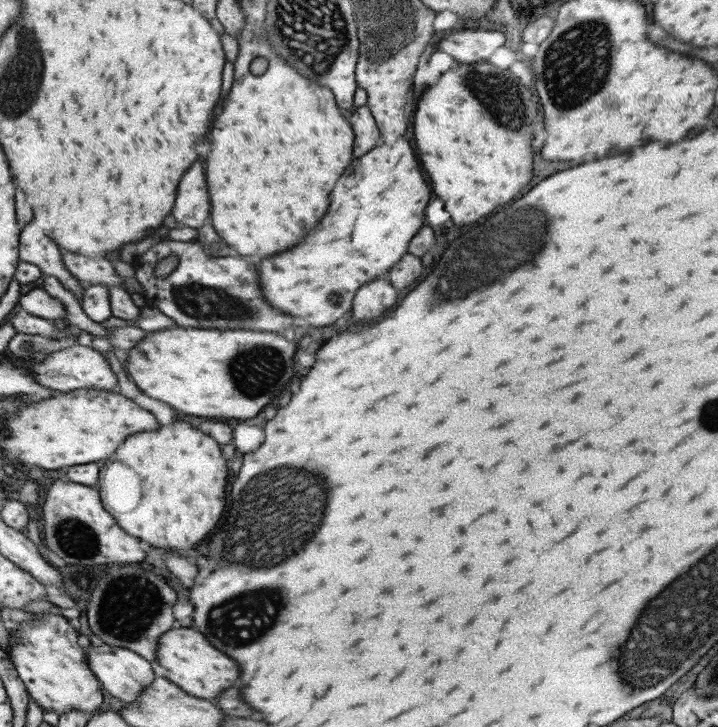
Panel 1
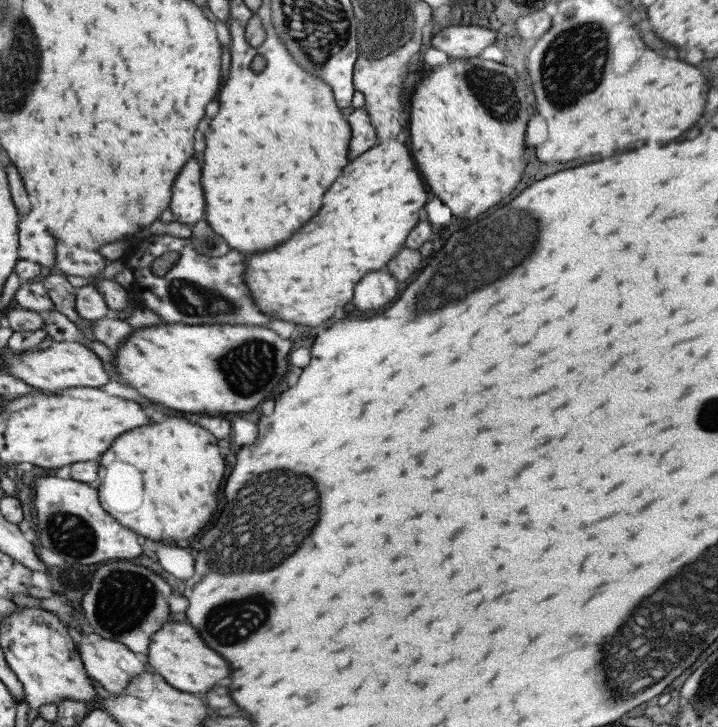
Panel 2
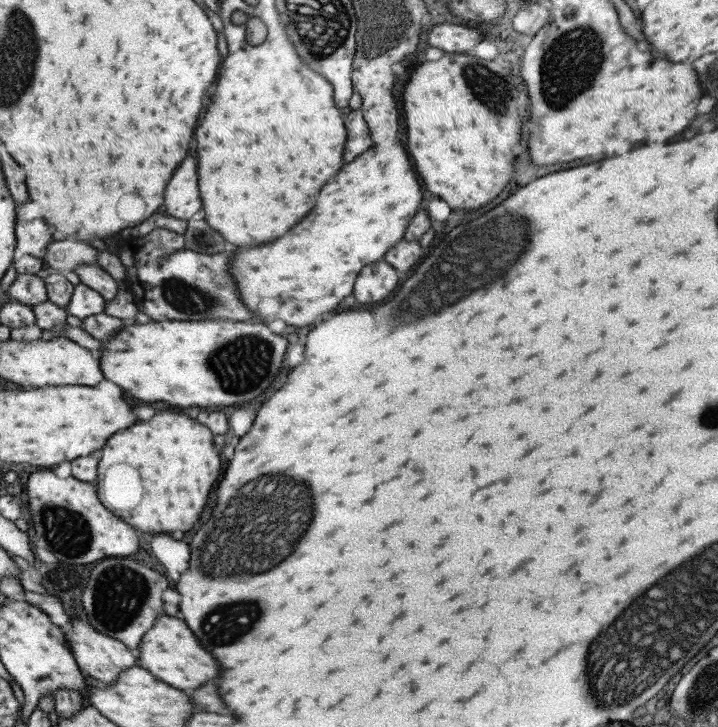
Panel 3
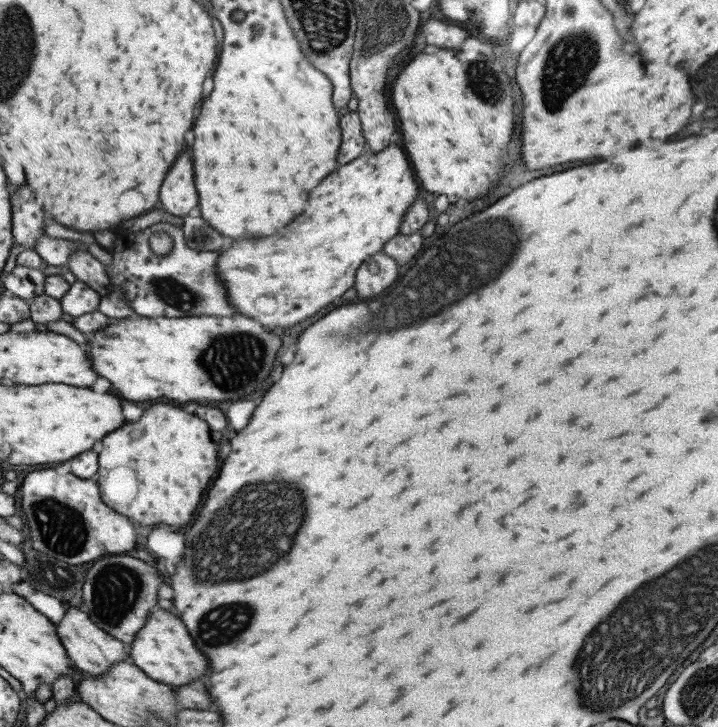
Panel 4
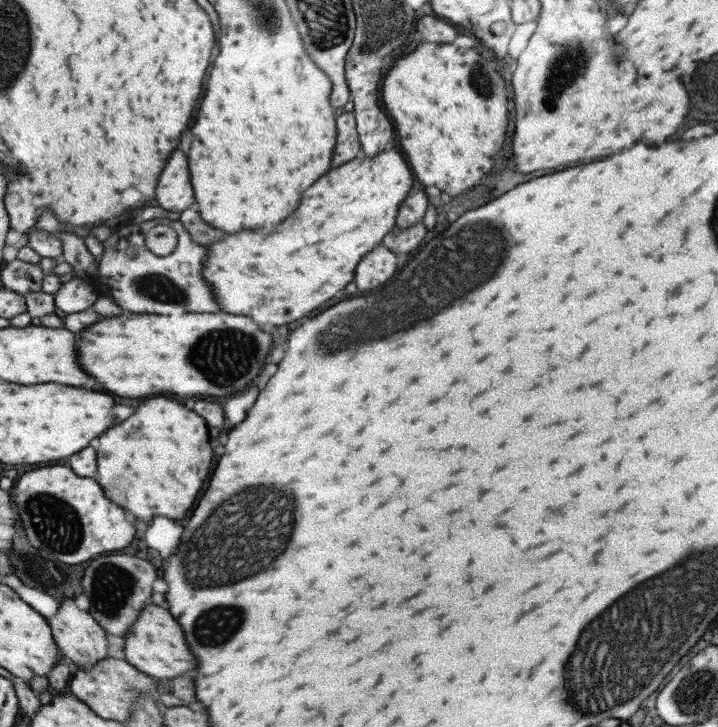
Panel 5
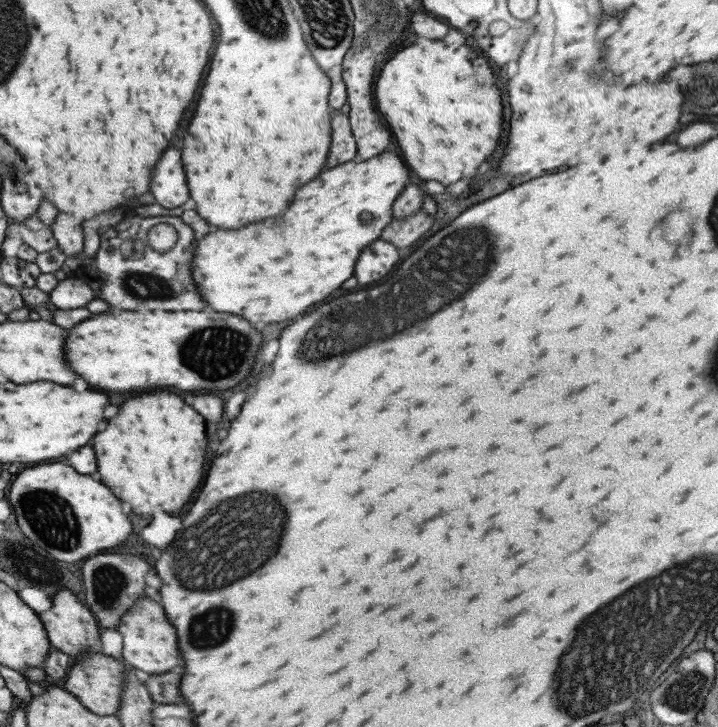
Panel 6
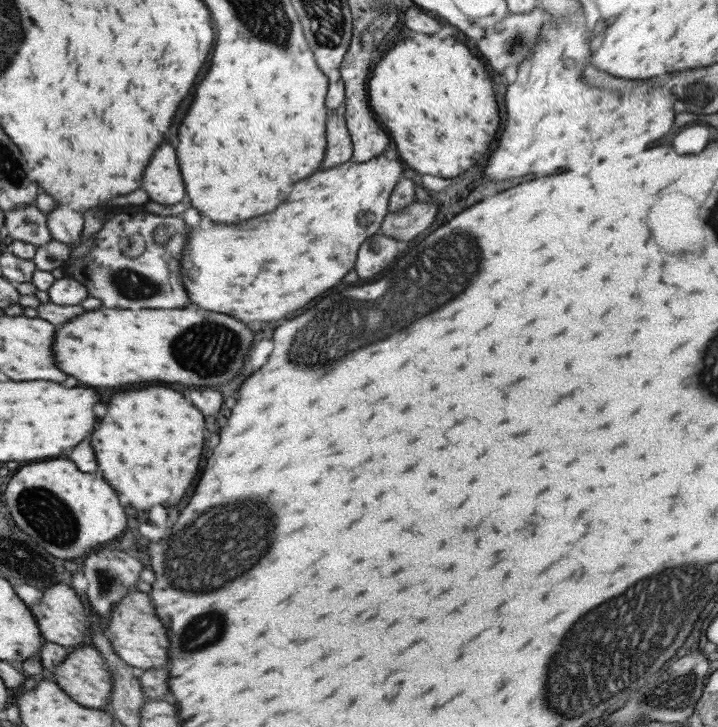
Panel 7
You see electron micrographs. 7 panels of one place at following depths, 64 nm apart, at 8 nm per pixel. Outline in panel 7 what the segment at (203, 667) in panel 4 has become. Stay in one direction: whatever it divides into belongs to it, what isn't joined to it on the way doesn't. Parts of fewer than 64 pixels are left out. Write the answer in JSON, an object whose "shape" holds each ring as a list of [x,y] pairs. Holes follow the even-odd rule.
{"shape":[[[128,590],[126,596],[112,606],[107,635],[113,650],[126,664],[141,671],[168,667],[168,646],[170,646],[168,627],[160,623],[156,606],[152,603],[149,594],[138,590]]]}

